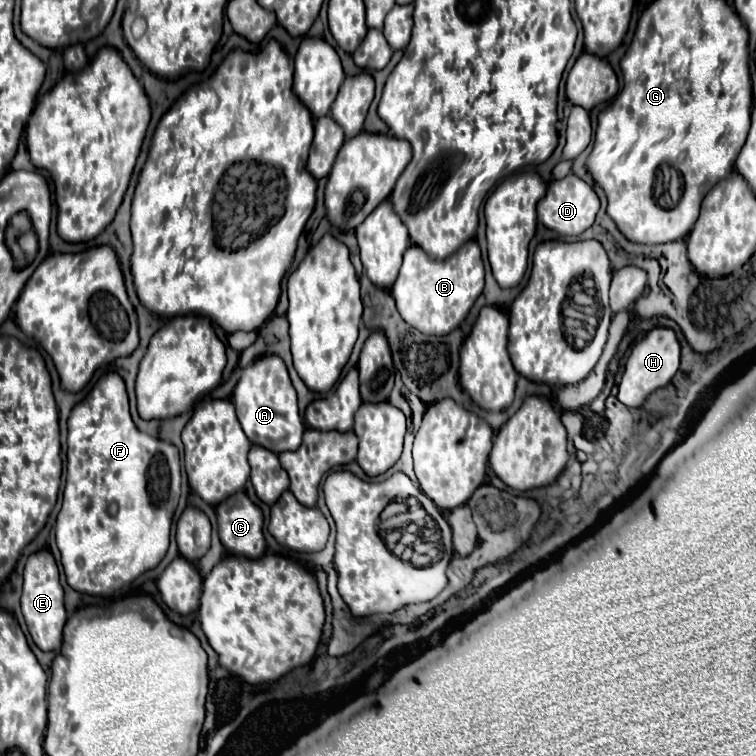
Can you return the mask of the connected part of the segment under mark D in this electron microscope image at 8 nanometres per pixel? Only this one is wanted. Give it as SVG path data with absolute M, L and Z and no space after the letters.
M568 173L564 179L550 181L548 191L544 199L540 199L536 209L538 209L538 221L544 223L548 229L560 235L580 235L584 229L588 229L594 223L594 217L600 209L600 201L588 183L584 183L574 173Z

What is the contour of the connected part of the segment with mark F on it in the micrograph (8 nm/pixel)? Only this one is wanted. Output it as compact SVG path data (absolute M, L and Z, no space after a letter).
M110 373L106 377L106 381L102 381L100 385L96 385L90 393L90 397L84 403L78 403L68 419L68 477L66 477L66 487L64 487L64 501L62 501L62 509L58 513L56 519L56 543L62 555L62 567L66 573L66 581L72 589L80 591L80 593L90 593L90 595L112 595L116 589L132 583L138 575L142 575L148 569L154 569L162 557L168 551L168 539L170 539L170 521L172 515L176 511L178 505L178 497L181 495L181 466L180 455L176 445L166 443L162 439L150 437L148 433L138 431L138 427L134 425L132 417L130 417L130 409L128 409L128 399L126 399L126 387L120 375Z

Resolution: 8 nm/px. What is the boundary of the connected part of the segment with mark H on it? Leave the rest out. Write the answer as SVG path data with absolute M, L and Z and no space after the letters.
M654 327L630 353L626 359L626 371L620 381L618 399L628 407L640 407L644 399L656 391L658 387L664 387L670 383L674 373L680 365L680 343L676 339L676 333L668 327Z

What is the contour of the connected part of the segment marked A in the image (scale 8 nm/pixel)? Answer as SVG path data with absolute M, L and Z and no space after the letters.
M262 355L242 369L242 375L232 393L232 403L236 405L236 415L246 437L254 445L266 447L274 453L298 449L304 433L304 423L298 411L296 391L290 383L284 361L278 355Z

